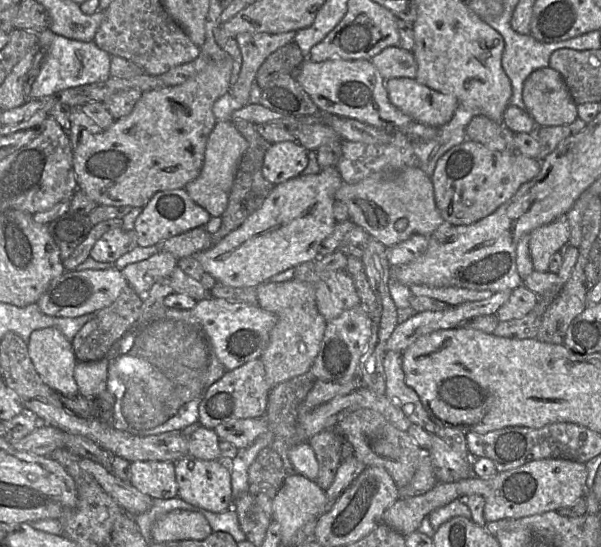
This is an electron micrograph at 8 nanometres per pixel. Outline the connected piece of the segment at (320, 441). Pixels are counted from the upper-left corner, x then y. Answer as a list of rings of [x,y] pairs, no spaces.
[[[332,429],[323,430],[308,440],[319,465],[316,484],[326,491],[334,482],[341,463],[340,436]]]

